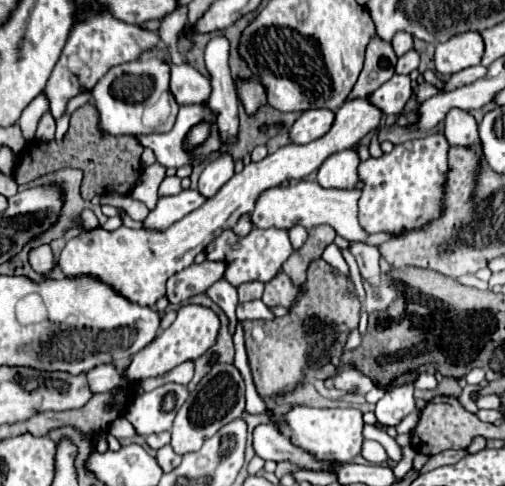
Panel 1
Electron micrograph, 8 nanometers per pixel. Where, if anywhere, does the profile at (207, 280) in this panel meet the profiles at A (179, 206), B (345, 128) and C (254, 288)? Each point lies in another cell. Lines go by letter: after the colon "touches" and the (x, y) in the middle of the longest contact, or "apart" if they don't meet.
A: apart
B: touches (173, 274)
C: apart

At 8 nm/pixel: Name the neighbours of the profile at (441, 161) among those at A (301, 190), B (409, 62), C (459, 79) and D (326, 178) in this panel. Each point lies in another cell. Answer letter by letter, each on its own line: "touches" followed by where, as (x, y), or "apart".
A: touches (357, 215)
B: apart
C: apart
D: touches (357, 172)

